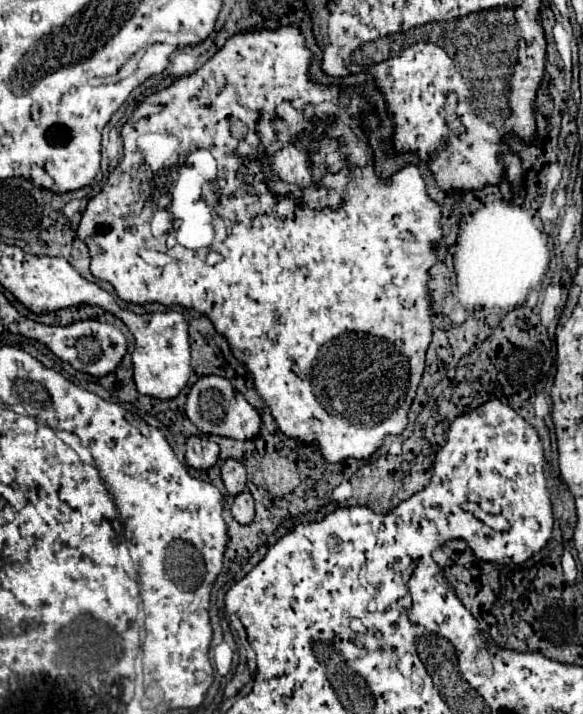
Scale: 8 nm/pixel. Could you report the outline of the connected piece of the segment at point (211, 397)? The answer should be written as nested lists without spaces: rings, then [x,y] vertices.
[[[208,375],[202,377],[188,393],[186,401],[188,419],[206,435],[220,435],[228,439],[252,439],[260,431],[260,415],[258,411],[244,399],[240,391],[236,391],[228,379]]]

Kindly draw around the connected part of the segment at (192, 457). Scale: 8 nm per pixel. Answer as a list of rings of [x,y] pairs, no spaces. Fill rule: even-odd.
[[[206,435],[190,437],[186,441],[186,463],[194,469],[206,471],[218,461],[218,445]]]

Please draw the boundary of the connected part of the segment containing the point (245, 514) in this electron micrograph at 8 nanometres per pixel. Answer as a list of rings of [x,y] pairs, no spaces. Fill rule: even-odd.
[[[248,491],[242,495],[236,495],[232,505],[232,515],[240,525],[250,525],[254,521],[254,499]]]

